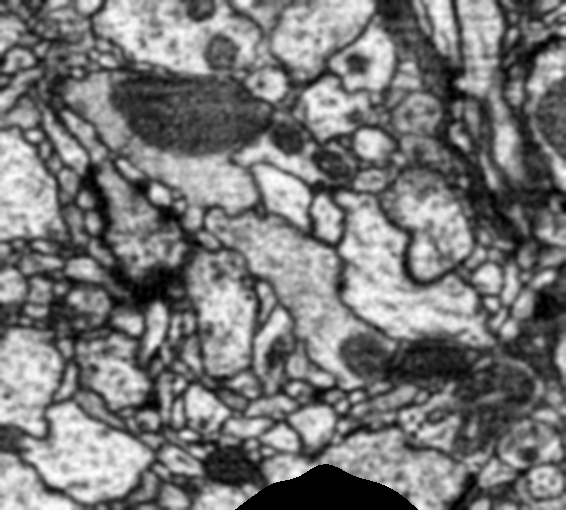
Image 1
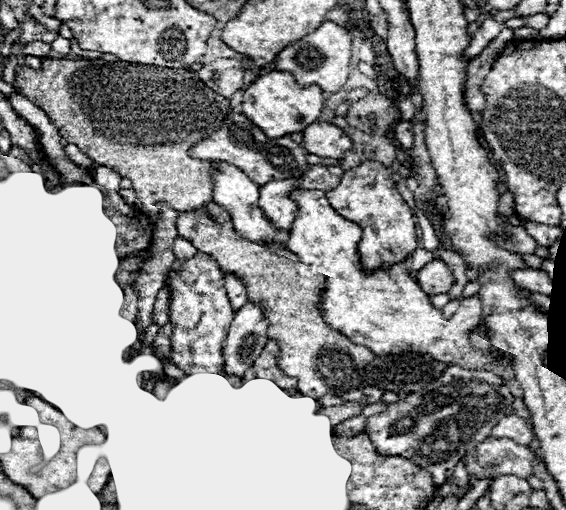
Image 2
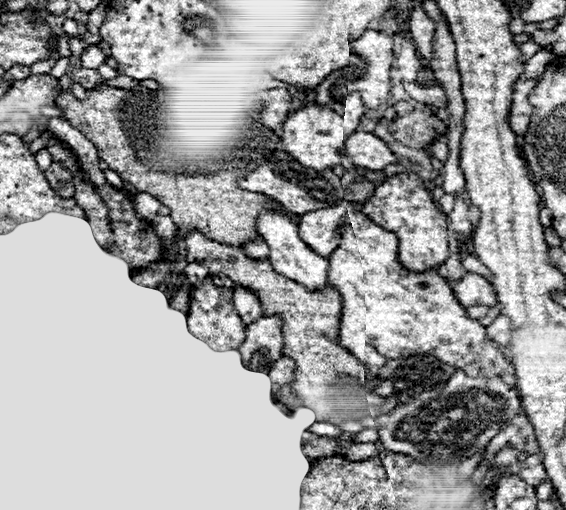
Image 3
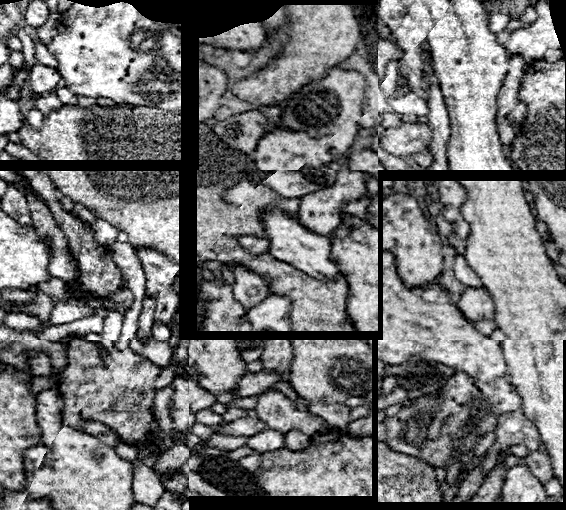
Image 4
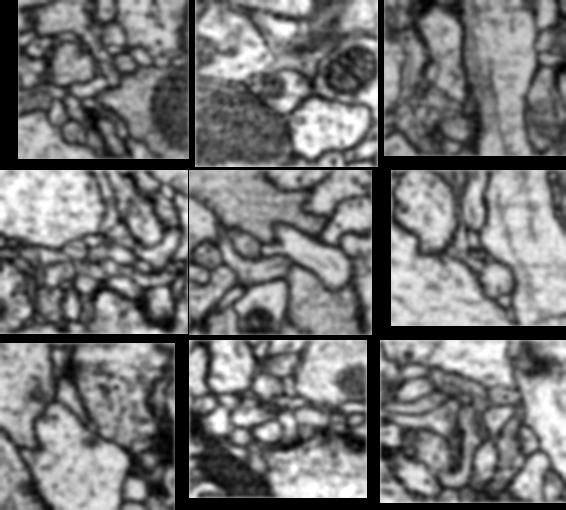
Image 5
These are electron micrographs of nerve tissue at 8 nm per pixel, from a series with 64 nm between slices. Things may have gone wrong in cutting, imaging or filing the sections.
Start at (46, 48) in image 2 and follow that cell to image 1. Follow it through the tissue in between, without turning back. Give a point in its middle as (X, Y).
(73, 60)

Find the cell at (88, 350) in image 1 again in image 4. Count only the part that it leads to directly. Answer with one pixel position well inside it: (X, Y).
(117, 389)

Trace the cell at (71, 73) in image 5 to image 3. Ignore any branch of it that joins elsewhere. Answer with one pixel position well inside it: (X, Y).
(37, 91)

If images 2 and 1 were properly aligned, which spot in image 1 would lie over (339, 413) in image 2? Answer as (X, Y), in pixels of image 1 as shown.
(374, 406)

